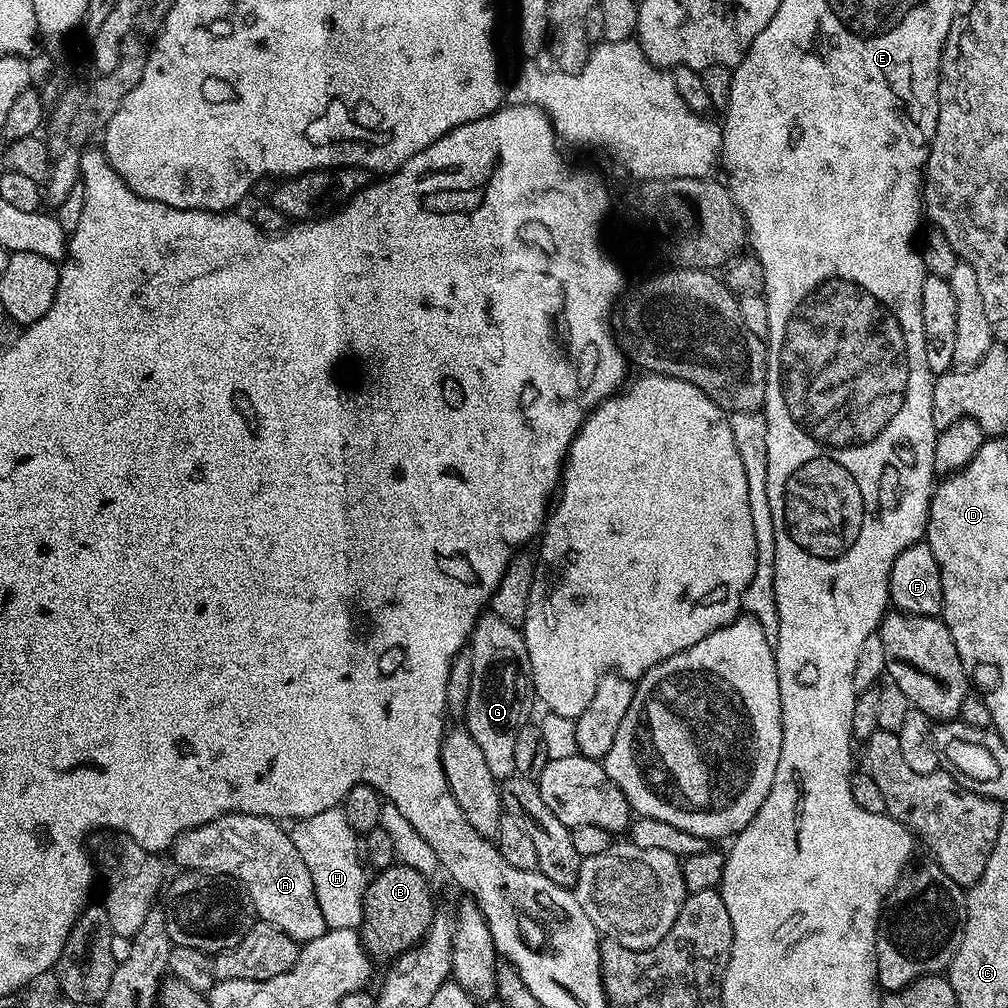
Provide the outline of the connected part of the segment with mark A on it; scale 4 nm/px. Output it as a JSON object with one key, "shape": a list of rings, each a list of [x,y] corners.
{"shape":[[[230,812],[184,832],[170,849],[181,869],[223,874],[236,881],[252,900],[252,911],[263,923],[282,930],[291,940],[307,942],[329,929],[314,894],[314,882],[291,835],[267,816]]]}

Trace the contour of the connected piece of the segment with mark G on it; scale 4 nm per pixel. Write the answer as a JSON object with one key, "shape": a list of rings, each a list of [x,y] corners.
{"shape":[[[491,614],[481,615],[470,637],[473,656],[473,681],[470,684],[469,702],[462,720],[468,732],[478,742],[486,757],[486,766],[498,782],[515,773],[514,738],[518,730],[529,723],[534,705],[530,654],[526,650],[524,633],[517,625]]]}

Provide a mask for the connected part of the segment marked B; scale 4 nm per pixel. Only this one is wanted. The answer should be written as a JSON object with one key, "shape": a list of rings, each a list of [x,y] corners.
{"shape":[[[399,862],[381,868],[369,879],[364,895],[364,922],[358,931],[373,961],[391,962],[410,950],[426,934],[434,915],[429,877]]]}

